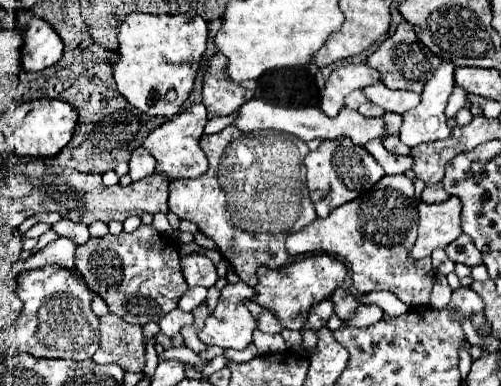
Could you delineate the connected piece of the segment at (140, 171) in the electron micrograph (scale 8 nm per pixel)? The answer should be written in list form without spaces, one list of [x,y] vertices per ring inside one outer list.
[[[139,147],[139,149],[135,149],[135,151],[131,153],[131,161],[129,161],[129,177],[131,177],[133,181],[139,181],[139,179],[151,175],[151,173],[155,171],[155,165],[157,165],[157,163],[155,163],[155,157],[149,155],[147,149]]]

